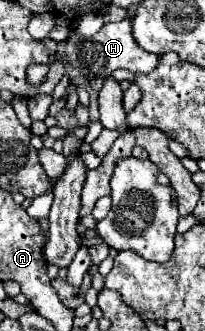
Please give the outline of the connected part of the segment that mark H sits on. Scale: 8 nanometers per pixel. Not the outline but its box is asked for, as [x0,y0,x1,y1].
[66,19,158,79]

